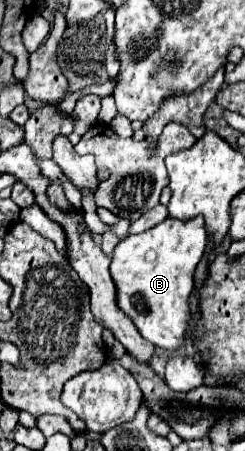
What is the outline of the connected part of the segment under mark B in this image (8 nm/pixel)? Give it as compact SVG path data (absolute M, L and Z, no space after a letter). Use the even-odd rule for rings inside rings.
M168 217L156 227L138 235L128 235L116 245L110 275L116 283L118 307L134 321L140 335L152 345L178 349L188 341L192 321L188 297L194 287L194 269L204 255L206 243L208 237L202 217L190 221Z

